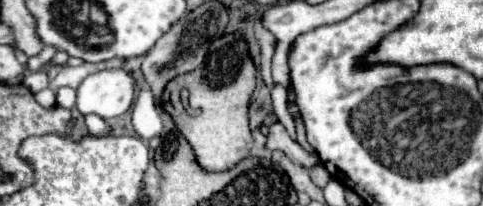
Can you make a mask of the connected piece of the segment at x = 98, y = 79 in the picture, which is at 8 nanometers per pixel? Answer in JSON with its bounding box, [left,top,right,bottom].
[77,68,137,120]

